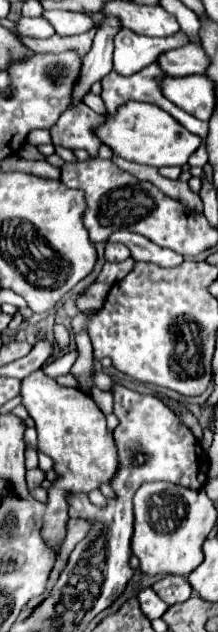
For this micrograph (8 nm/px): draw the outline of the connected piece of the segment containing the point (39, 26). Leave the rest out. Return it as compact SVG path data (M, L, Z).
M39 16L39 18L19 18L17 28L19 28L19 34L35 36L35 38L49 38L49 36L55 34L55 28L43 16Z

